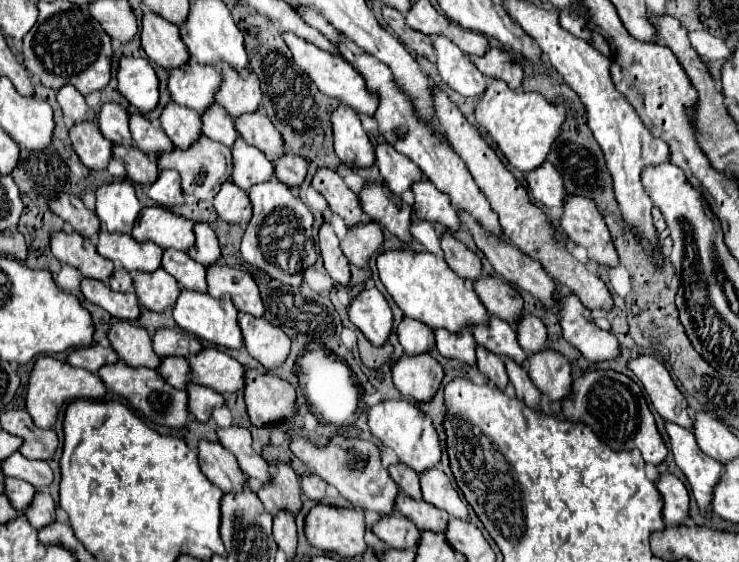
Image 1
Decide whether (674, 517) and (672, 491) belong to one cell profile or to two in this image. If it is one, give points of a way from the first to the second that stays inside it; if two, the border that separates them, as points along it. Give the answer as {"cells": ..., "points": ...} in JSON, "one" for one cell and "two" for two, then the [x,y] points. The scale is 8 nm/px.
{"cells":"one","points":[[670,504]]}

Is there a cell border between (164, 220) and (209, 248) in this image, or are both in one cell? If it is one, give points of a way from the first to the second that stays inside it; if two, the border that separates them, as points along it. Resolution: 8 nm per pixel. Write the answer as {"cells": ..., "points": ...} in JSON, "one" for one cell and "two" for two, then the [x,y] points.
{"cells":"two","points":[[187,252],[188,250],[190,250],[191,247],[194,247],[195,244],[195,234],[193,231],[194,223]]}

